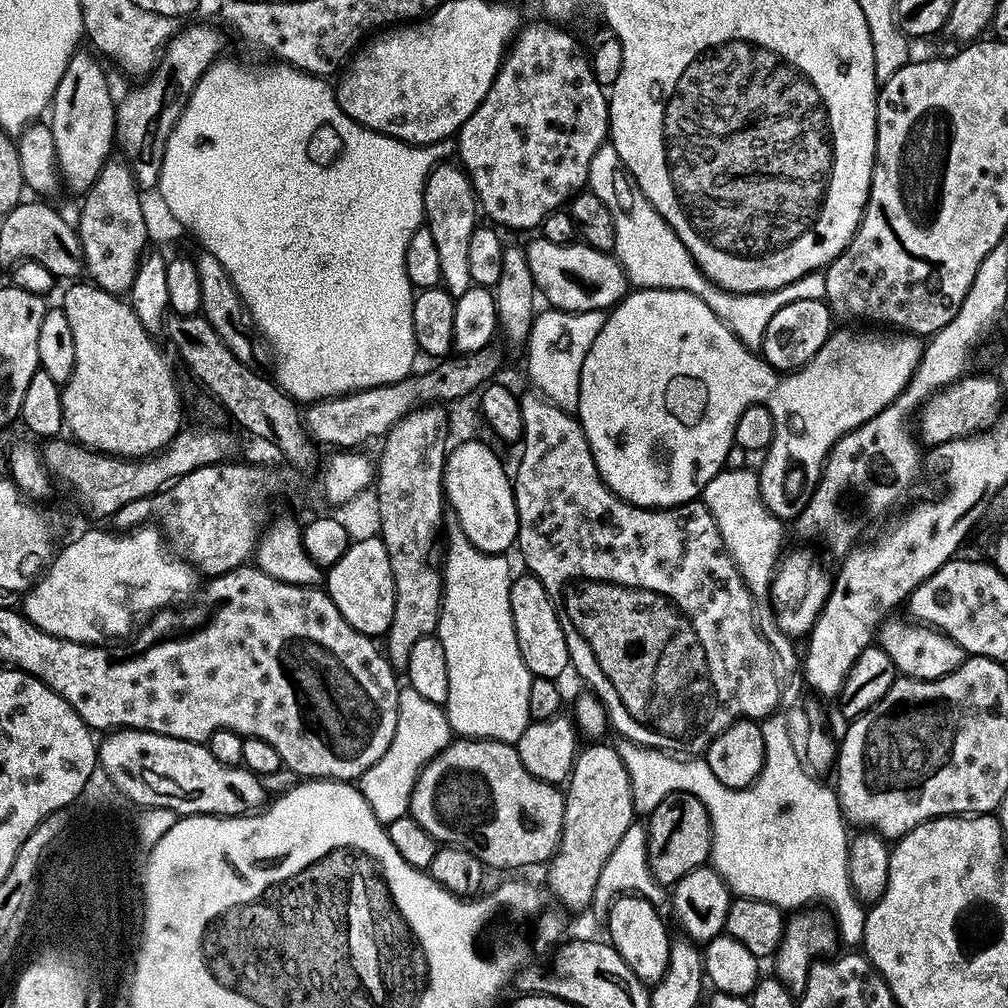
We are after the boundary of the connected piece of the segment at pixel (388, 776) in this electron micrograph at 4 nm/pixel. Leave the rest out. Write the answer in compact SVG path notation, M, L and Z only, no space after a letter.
M411 686L403 687L399 696L398 730L395 731L394 742L383 758L358 781L360 792L381 824L389 826L409 815L413 791L420 774L429 762L453 742L454 733L447 711L439 704L426 701Z

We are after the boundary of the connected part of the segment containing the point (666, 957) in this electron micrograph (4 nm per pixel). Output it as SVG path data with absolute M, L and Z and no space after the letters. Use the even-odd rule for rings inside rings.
M622 896L606 912L606 915L608 915L607 939L616 948L618 954L622 956L627 966L630 966L630 970L647 986L659 984L664 979L670 966L673 941L668 938L668 928L664 925L660 912L661 909L657 905L646 902L641 896Z

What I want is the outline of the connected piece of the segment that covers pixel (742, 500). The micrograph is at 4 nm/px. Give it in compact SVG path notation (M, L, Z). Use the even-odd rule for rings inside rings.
M722 470L704 491L702 502L711 510L713 518L718 522L719 532L728 553L731 554L751 592L756 603L760 633L773 652L778 654L779 671L784 674L794 671L797 673L800 668L799 655L796 656L793 648L795 645L791 639L781 632L771 600L772 583L783 553L782 544L786 528L765 505L759 475L755 471L752 473L746 470Z

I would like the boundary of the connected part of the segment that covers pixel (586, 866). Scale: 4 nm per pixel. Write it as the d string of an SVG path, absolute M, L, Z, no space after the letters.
M596 742L579 753L576 764L572 767L572 779L566 788L564 798L564 829L560 839L560 849L550 861L548 884L554 895L560 899L564 908L572 912L584 912L596 903L598 882L602 878L602 870L606 870L606 862L610 862L610 854L618 850L618 842L626 838L626 830L637 823L638 815L634 806L630 774L615 747L607 748L606 743Z

